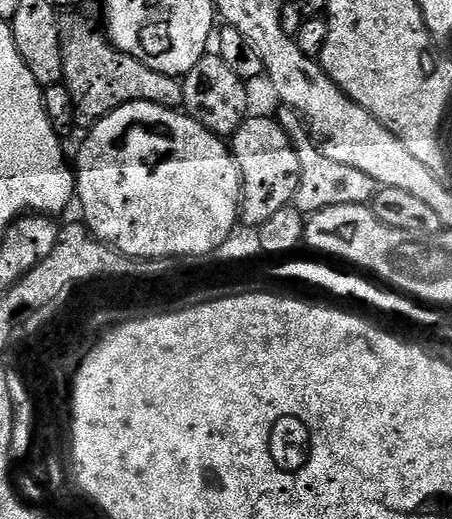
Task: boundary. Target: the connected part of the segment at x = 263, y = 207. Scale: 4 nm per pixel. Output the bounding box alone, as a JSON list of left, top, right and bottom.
[230,118,300,228]

